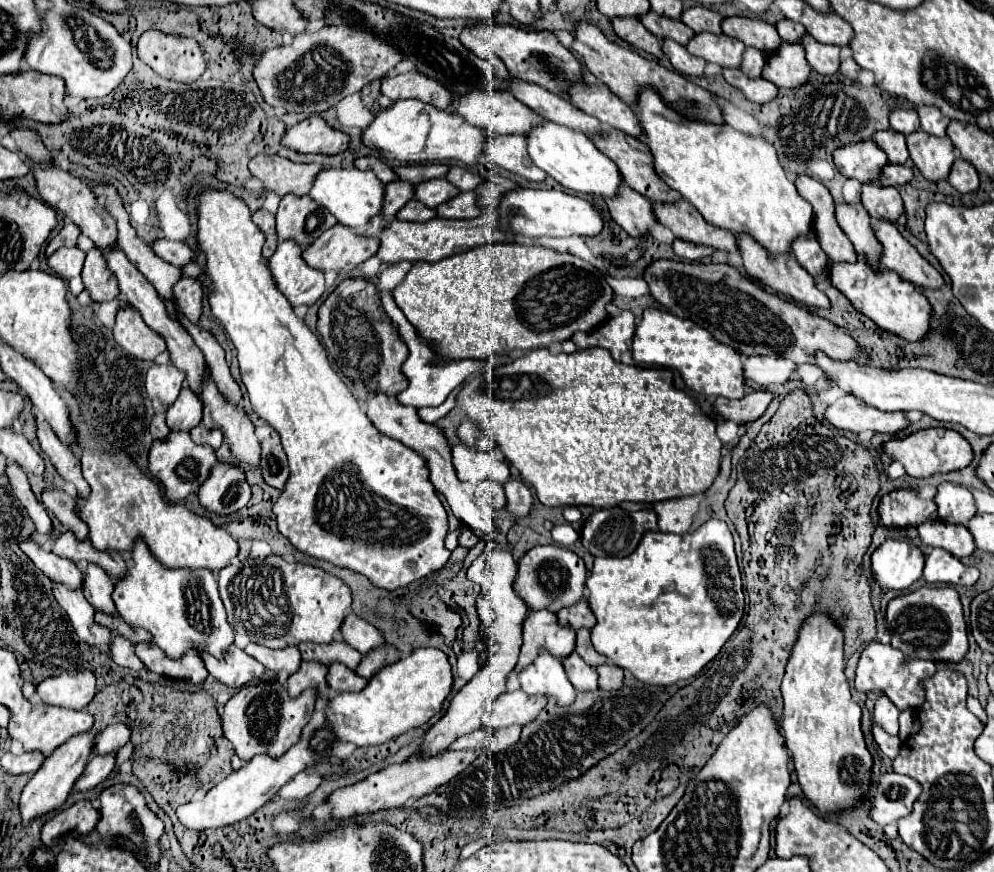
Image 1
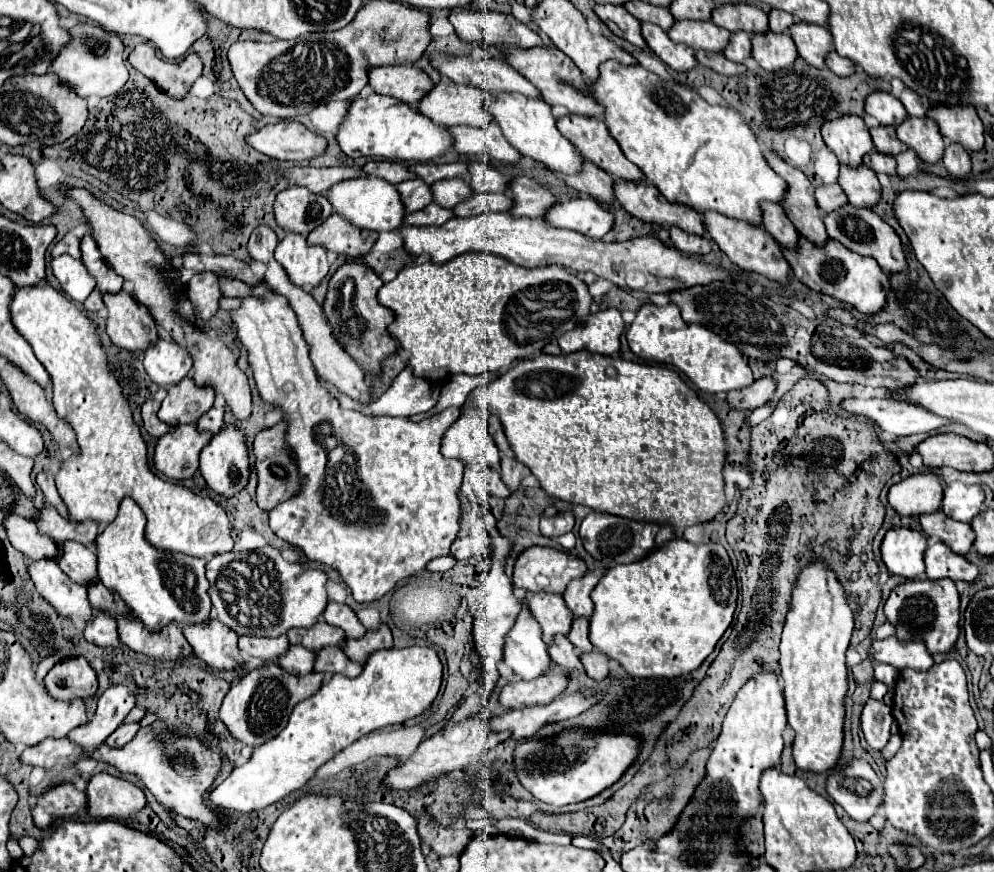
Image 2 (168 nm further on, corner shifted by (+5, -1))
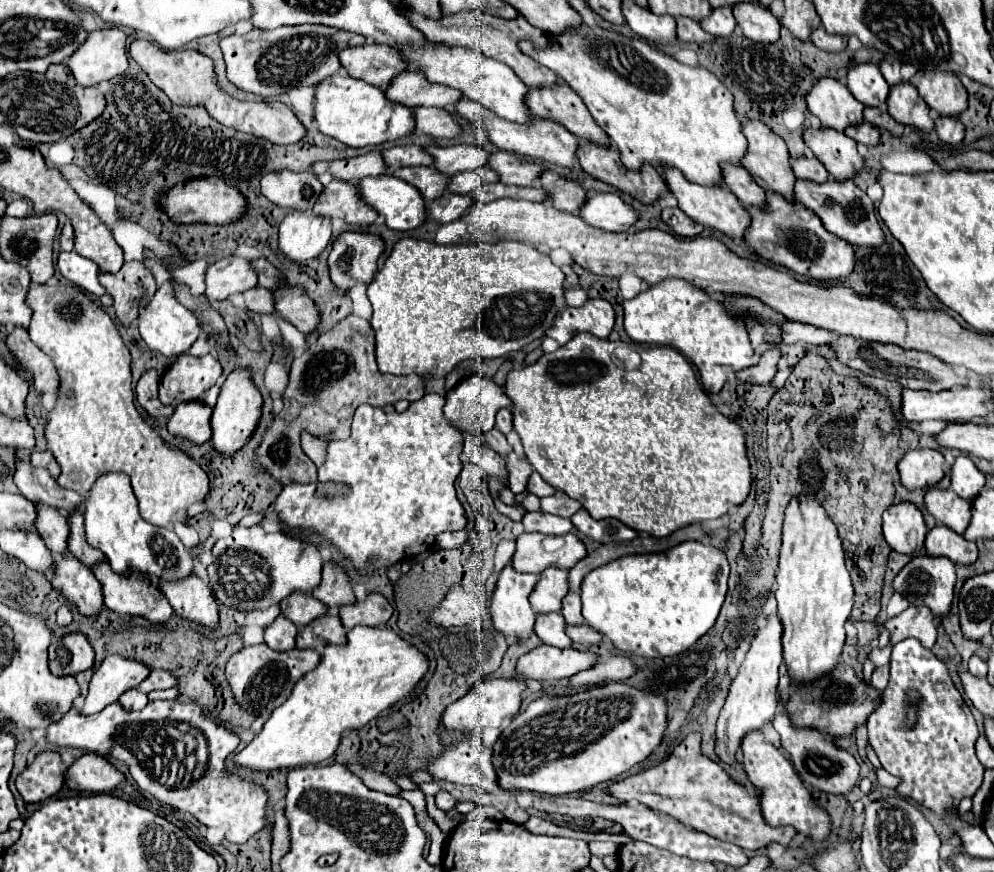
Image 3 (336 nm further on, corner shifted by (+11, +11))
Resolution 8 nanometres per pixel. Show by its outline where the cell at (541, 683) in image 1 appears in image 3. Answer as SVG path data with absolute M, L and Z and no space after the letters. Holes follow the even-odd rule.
M506 566L496 582L496 590L492 594L492 606L490 606L490 614L492 614L492 622L494 628L506 636L506 638L514 638L514 642L522 644L528 642L534 636L534 622L536 622L536 612L530 608L528 596L534 588L534 584L538 582L538 576L534 574L520 574L516 572L512 566Z

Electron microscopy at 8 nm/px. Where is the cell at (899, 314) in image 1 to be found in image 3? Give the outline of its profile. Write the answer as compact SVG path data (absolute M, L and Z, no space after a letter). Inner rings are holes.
M768 192L768 206L762 212L760 208L748 206L748 212L752 216L752 224L746 230L746 244L752 246L762 258L786 266L788 270L822 280L822 282L832 282L840 278L848 278L856 266L856 250L852 244L844 242L842 238L836 238L830 234L820 218L812 214L812 210L792 204L784 200L776 192Z

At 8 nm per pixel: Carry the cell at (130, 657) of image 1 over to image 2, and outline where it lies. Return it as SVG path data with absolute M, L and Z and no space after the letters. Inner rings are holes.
M94 612L92 618L84 626L84 636L88 642L96 646L120 646L120 638L116 632L116 620L106 612Z

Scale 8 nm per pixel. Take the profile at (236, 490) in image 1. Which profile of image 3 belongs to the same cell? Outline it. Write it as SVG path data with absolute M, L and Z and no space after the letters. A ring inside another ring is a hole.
M236 368L226 382L222 384L218 402L212 410L212 418L210 418L210 428L212 428L212 448L216 452L216 456L224 458L232 458L252 436L258 418L260 418L260 408L262 408L262 396L258 392L258 388L252 384L250 380L250 372Z

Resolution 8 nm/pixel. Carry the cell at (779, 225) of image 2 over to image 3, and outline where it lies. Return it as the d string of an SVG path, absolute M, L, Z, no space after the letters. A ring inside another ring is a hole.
M724 166L724 184L738 196L744 206L760 206L764 210L766 190L742 166Z

